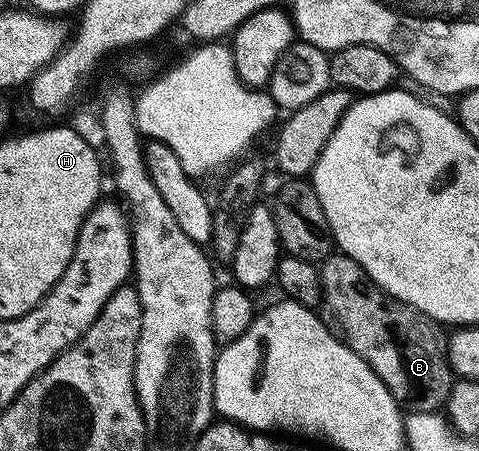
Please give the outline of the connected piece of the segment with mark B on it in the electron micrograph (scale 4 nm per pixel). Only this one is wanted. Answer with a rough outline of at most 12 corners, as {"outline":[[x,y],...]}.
{"outline":[[342,251],[323,322],[416,413],[451,395],[439,322]]}

